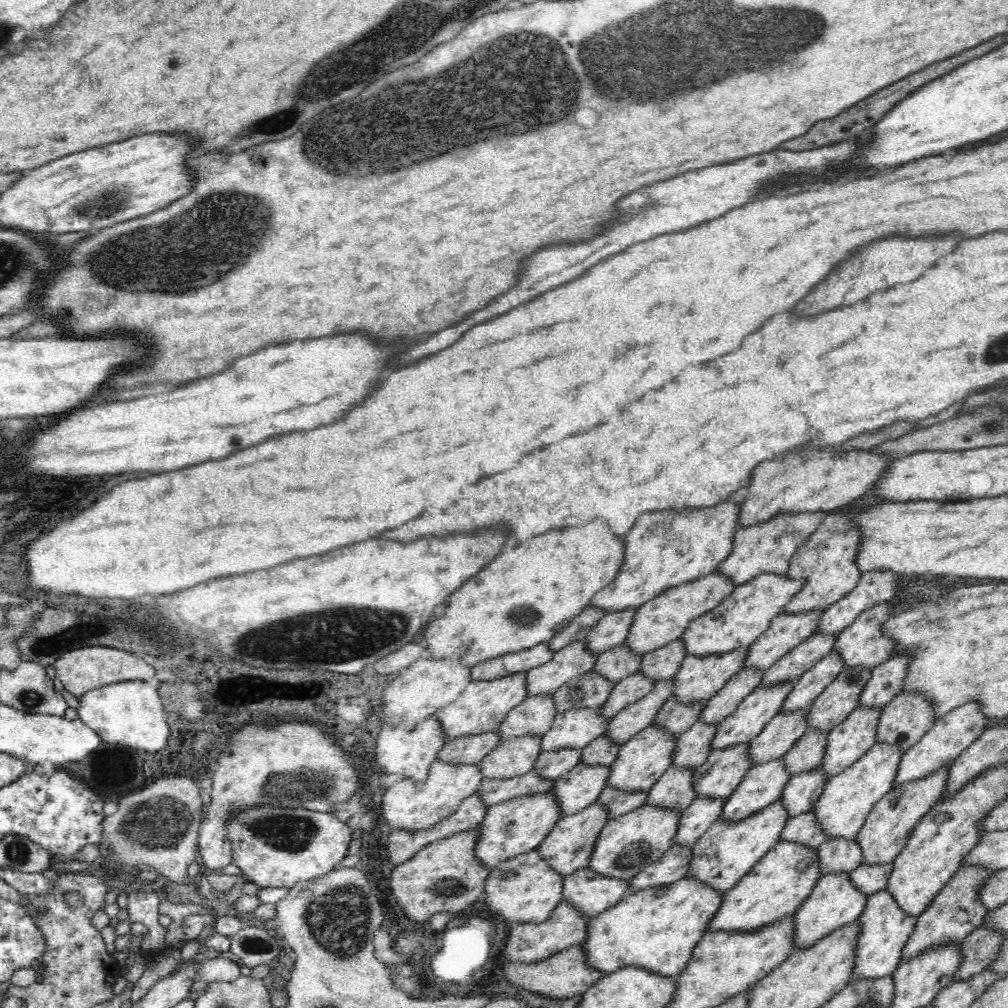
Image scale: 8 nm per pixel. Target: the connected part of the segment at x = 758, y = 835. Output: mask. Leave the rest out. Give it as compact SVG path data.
M780 799L742 820L718 819L691 847L692 860L686 876L705 881L718 892L725 893L748 875L780 841L780 832L788 819L788 806Z

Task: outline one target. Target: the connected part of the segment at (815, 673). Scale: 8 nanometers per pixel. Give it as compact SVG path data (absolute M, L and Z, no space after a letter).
M831 651L828 656L818 660L814 666L810 667L810 670L797 678L797 686L794 687L789 698L785 700L782 711L778 713L792 712L812 703L815 698L818 698L824 692L824 688L840 674L844 667L842 655L836 653L836 651Z

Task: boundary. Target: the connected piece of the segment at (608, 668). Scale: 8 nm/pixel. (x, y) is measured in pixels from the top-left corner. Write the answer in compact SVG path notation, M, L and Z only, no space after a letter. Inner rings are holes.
M616 645L598 654L592 671L614 682L638 671L642 655L636 654L628 645Z

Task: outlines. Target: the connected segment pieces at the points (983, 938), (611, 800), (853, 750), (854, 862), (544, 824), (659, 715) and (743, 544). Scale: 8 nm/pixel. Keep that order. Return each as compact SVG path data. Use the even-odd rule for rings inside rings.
M978 927L958 945L962 947L962 965L952 982L968 981L972 976L988 969L998 959L998 952L1006 935L990 927Z
M607 786L596 802L608 806L609 819L617 819L646 805L646 798L648 798L648 791L626 791Z
M882 706L856 707L826 738L826 754L822 760L824 775L830 778L854 765L877 742Z
M828 838L817 849L820 873L843 873L858 868L862 863L862 849L855 839Z
M550 791L493 804L489 806L485 818L480 823L482 834L480 842L477 843L477 859L483 865L493 868L513 856L537 849L562 817L560 800L556 793Z
M668 699L660 712L656 712L656 718L652 720L654 725L663 725L671 733L675 733L678 737L686 732L696 721L704 706L706 699L697 701L676 701L676 699Z
M824 512L780 513L762 524L739 528L733 536L733 551L713 572L731 577L734 588L765 572L786 575L798 548L818 529L827 515Z

